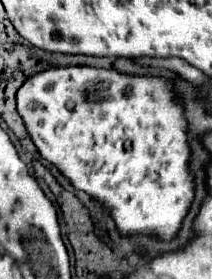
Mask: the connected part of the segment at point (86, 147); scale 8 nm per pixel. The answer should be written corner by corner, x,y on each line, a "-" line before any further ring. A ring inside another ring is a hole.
62,67
62,69
48,69
48,73
38,73
36,77
32,77
32,81
26,81
20,87
18,93
18,109
20,115
24,117
24,123
28,127
28,133
36,145
36,149
40,151
40,155
50,161
52,165
56,165
76,189
82,189
86,193
90,193
92,197
96,197
98,201
102,201
104,205
108,205
112,209
112,217
116,221
116,227
120,229
120,233
154,233
160,239
174,239
174,235
178,233
182,219
186,217
190,203
194,199
194,178
188,169
186,163
190,159
190,149
186,145
186,119
184,119
184,111
182,107
176,103
174,93
172,93
172,85
162,79
162,77
128,77
122,75
114,69
94,69
94,67

